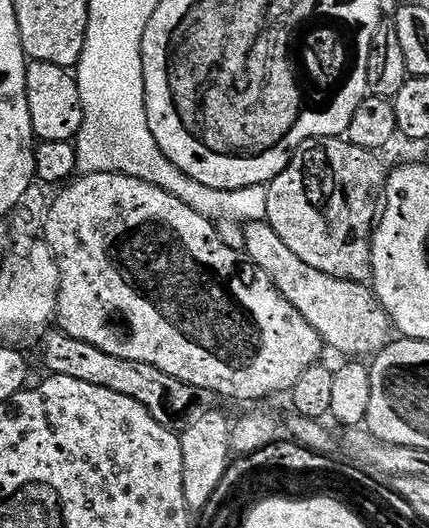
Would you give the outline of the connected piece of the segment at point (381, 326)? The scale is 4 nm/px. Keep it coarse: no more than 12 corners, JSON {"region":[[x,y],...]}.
{"region":[[268,223],[249,260],[347,357],[381,352],[391,318],[365,282],[308,267]]}

